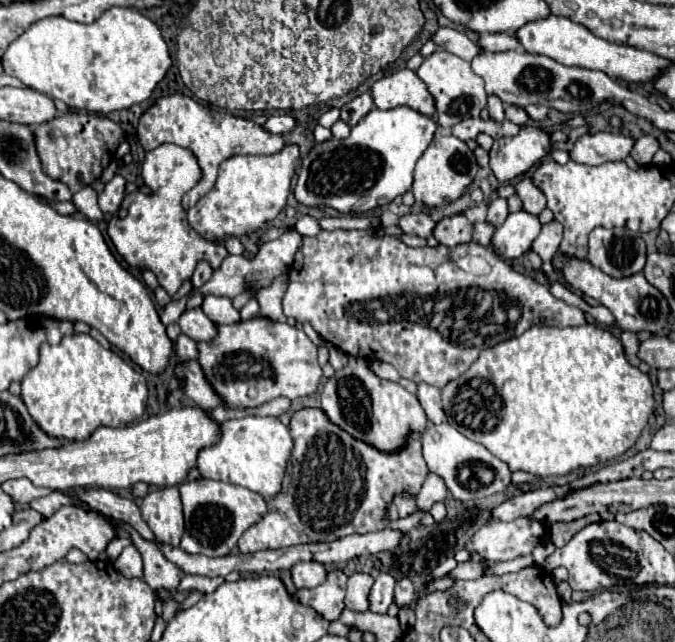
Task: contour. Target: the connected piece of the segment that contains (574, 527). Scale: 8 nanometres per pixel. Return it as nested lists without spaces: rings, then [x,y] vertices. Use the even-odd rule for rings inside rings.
[[[588,514],[584,518],[578,518],[578,520],[572,520],[568,524],[550,524],[550,540],[556,548],[562,548],[578,530],[582,530],[584,526],[592,524],[592,522],[600,522],[600,516],[598,514]]]

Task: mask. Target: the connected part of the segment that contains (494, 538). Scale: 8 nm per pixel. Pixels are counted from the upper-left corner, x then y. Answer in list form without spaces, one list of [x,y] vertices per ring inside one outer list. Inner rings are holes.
[[[530,516],[512,522],[490,520],[474,534],[472,548],[490,564],[506,562],[530,554],[540,538],[546,538],[546,528]]]

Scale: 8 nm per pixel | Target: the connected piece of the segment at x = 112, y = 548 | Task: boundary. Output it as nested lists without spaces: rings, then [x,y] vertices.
[[[114,538],[110,544],[108,544],[108,548],[104,550],[106,552],[106,556],[108,556],[108,560],[112,560],[112,558],[118,558],[118,554],[124,550],[124,546],[128,546],[130,544],[130,540],[128,538]]]

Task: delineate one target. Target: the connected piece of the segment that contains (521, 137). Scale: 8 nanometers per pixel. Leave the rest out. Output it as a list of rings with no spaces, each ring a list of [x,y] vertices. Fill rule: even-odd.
[[[522,126],[518,136],[496,138],[490,150],[490,168],[498,182],[510,182],[528,172],[550,152],[550,136],[536,126]]]

